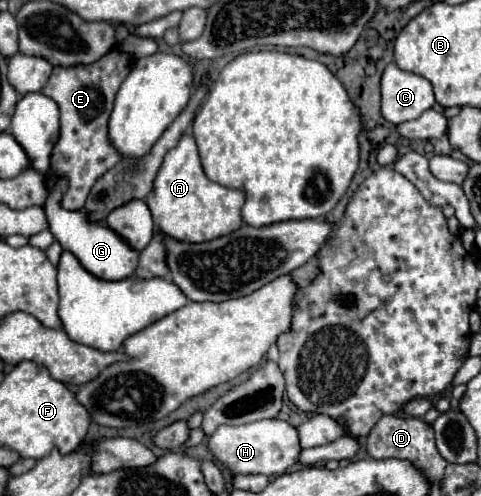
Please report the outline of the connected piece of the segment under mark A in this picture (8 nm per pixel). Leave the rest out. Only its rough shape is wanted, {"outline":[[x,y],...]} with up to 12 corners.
{"outline":[[195,139],[167,151],[145,201],[175,241],[243,225],[245,193],[205,177]]}

